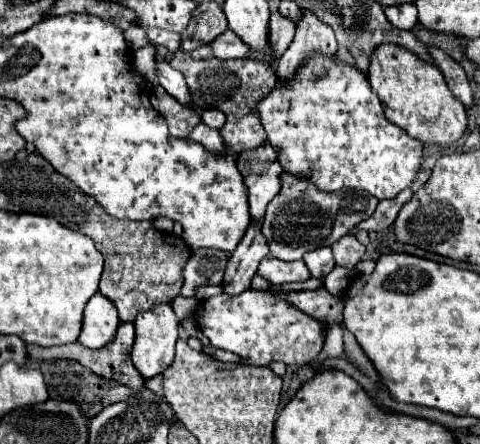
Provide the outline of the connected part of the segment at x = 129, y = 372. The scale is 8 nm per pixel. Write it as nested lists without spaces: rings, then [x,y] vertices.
[[[120,323],[116,337],[104,345],[102,349],[88,349],[84,345],[70,343],[70,345],[60,345],[60,347],[38,347],[38,345],[28,345],[30,351],[30,359],[40,361],[40,359],[60,359],[60,357],[68,357],[68,359],[76,359],[78,363],[82,363],[84,367],[88,367],[92,373],[106,377],[106,379],[116,379],[124,385],[128,385],[132,391],[142,391],[144,389],[144,379],[138,375],[136,367],[130,361],[130,347],[134,345],[134,325],[132,323]]]

